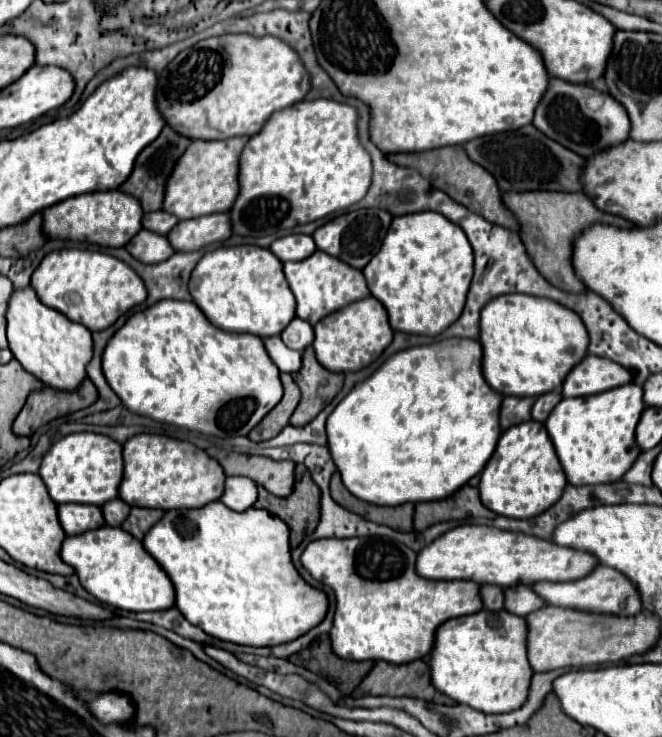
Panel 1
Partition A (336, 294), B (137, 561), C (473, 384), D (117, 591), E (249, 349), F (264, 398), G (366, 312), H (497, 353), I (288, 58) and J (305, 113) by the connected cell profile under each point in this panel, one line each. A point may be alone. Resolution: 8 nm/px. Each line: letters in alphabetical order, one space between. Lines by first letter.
A
B D
C
E F
G
H
I
J

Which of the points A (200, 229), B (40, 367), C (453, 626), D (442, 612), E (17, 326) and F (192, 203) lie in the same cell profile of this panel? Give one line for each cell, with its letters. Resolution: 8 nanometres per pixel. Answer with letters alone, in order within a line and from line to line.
A
B E
C
D
F

